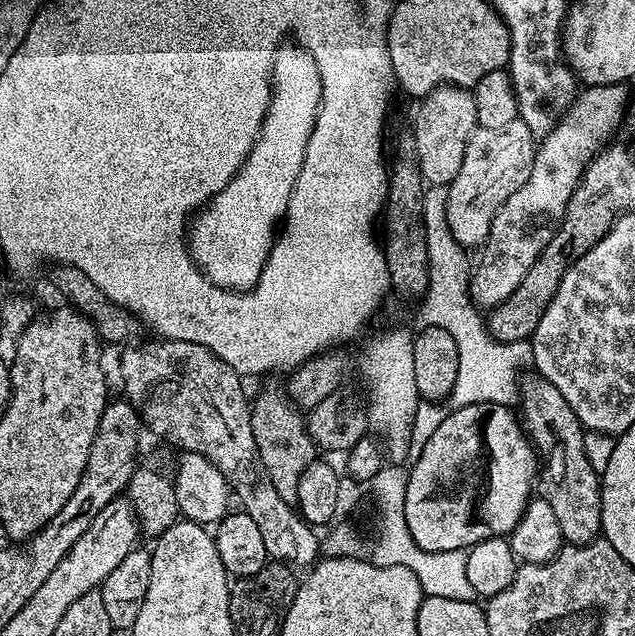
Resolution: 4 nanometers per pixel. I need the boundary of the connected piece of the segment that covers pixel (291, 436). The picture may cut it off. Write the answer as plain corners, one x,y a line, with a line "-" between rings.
277,389
263,390
261,398
257,402
254,400
251,406
251,428
263,466
279,495
287,502
296,502
299,495
299,478
319,453
309,434
306,418
302,410
298,409
282,390
281,393

